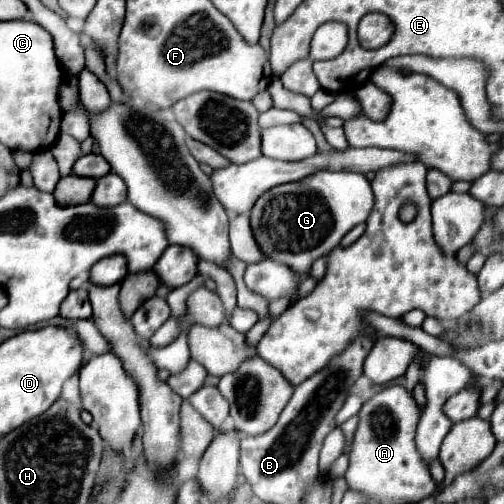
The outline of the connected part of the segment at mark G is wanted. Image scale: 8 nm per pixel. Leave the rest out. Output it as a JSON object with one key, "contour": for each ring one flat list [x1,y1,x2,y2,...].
{"contour":[[319,171,301,181,283,183,265,191,251,209,251,229,259,249,265,253,265,259,285,263,301,275,309,275,315,259,329,255,345,233,349,233,357,223,365,223,373,207,373,191,365,175,351,171]]}

